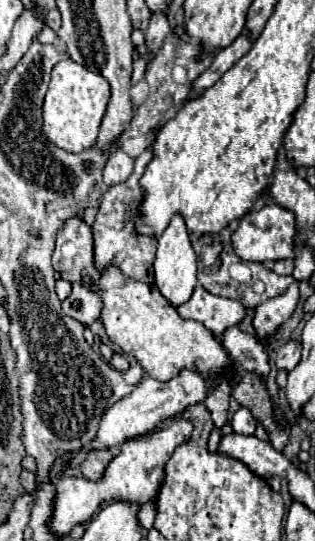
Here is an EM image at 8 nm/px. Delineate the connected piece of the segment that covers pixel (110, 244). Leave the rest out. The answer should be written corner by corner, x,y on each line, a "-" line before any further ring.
148,148
146,152
142,152
136,158
136,166
134,166
134,172
130,174
130,178
122,184
116,184
116,186
108,188
108,192
102,198
98,216
92,224
96,266
100,266
100,270
104,270
104,266
116,264
128,278
138,280
138,282
146,282
146,284
154,284
152,262
154,262
154,254
156,254
156,240
136,234
134,232
134,218
136,218
138,204
140,204
140,198
142,198
142,190
140,190
138,180
142,178
144,168
146,168
150,158
152,158
152,152

